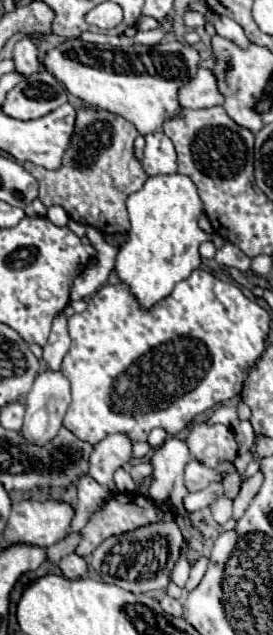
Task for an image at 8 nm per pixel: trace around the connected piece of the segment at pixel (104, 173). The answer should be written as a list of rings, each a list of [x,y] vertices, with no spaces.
[[[79,109],[77,127],[61,169],[49,171],[29,161],[25,161],[23,167],[37,179],[39,199],[45,207],[61,205],[73,221],[93,225],[107,235],[125,233],[129,231],[125,201],[147,181],[141,161],[135,157],[133,143],[137,135],[133,123],[119,115],[97,109]]]

